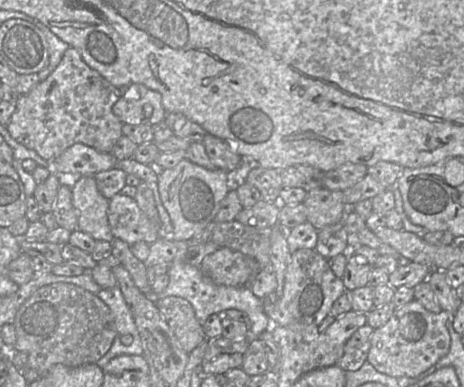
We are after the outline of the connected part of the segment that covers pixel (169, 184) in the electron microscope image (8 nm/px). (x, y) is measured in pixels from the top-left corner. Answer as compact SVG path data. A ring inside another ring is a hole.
M188 159L174 168L158 170L158 191L171 221L171 238L187 241L199 235L213 221L220 204L231 189L230 173L221 169L209 170Z

